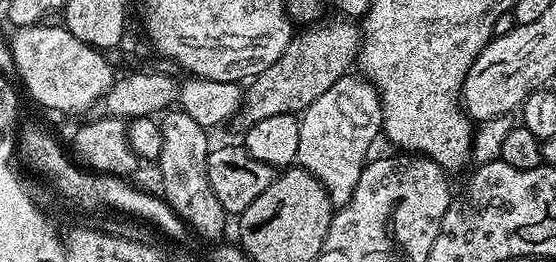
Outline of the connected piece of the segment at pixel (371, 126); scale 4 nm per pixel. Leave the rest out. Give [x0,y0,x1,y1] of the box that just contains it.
[296,75,383,207]

